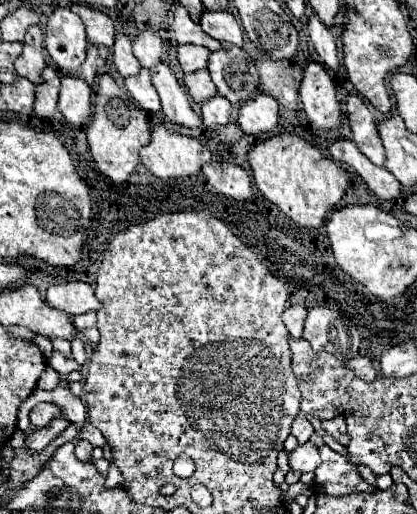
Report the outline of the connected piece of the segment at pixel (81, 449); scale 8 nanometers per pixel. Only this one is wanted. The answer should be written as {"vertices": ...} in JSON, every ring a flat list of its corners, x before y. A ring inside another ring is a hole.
{"vertices":[[75,441,75,455,77,459,81,461,91,461,91,451,93,451,93,445,89,441]]}

